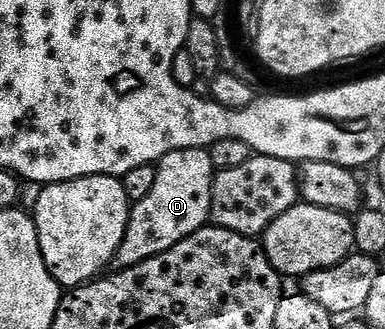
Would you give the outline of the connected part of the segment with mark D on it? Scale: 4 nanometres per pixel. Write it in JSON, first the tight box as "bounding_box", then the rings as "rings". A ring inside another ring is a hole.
{"bounding_box":[117,149,217,267],"rings":[[[178,149],[162,157],[154,168],[153,189],[131,207],[125,239],[117,254],[118,264],[123,267],[161,255],[169,251],[169,247],[177,247],[181,239],[204,228],[211,216],[211,192],[217,171],[208,150]]]}

